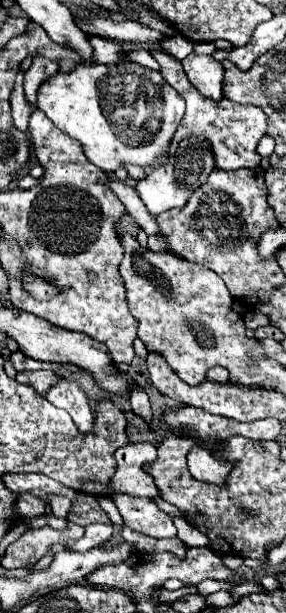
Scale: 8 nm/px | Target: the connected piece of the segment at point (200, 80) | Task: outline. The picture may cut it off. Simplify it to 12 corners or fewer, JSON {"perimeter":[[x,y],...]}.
{"perimeter":[[191,52],[183,70],[203,96],[221,100],[223,66]]}

